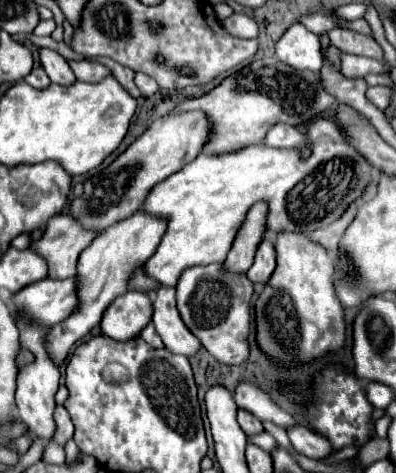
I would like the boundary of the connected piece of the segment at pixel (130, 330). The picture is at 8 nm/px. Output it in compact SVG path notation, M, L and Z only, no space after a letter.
M126 292L110 302L106 312L102 314L100 330L104 336L126 342L136 338L142 328L150 322L152 316L152 302L142 292Z

